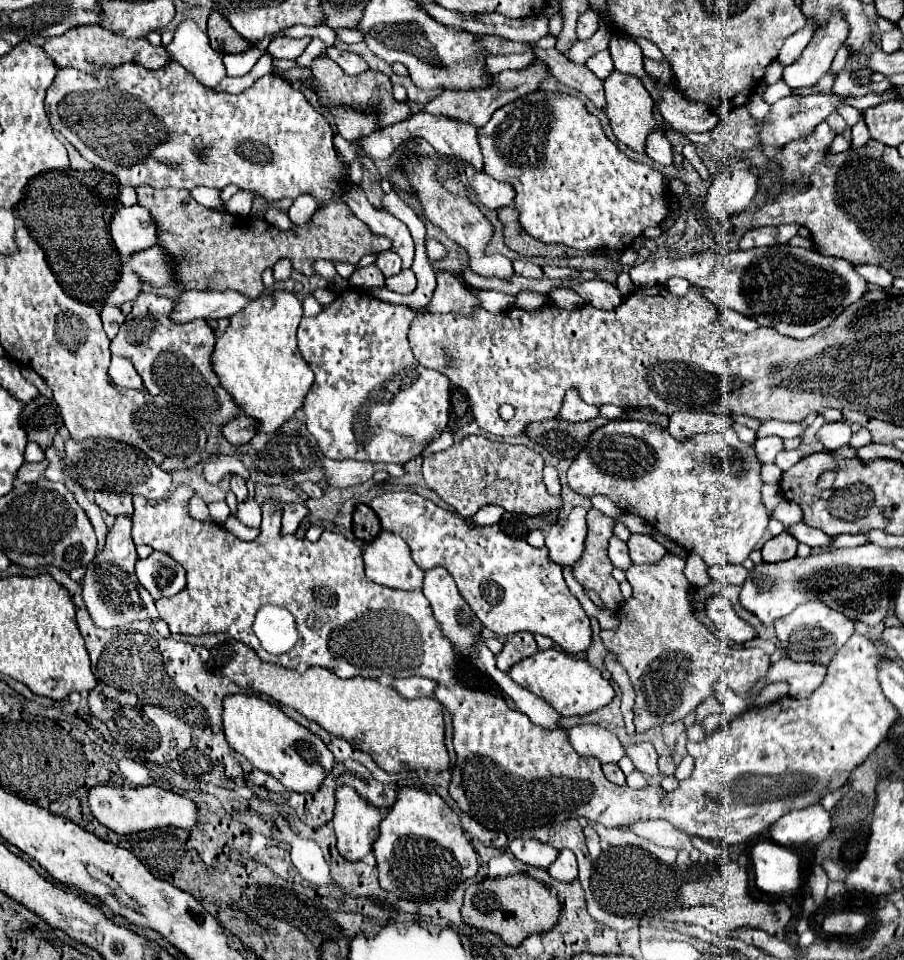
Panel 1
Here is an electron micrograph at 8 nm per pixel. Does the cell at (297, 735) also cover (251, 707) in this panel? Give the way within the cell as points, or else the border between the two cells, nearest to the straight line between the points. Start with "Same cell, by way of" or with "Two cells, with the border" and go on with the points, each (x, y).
Same cell, by way of (274, 717)

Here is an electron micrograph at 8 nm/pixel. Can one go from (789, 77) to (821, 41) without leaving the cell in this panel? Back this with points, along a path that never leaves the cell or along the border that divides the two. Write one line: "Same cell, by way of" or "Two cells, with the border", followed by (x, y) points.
Same cell, by way of (813, 69)

